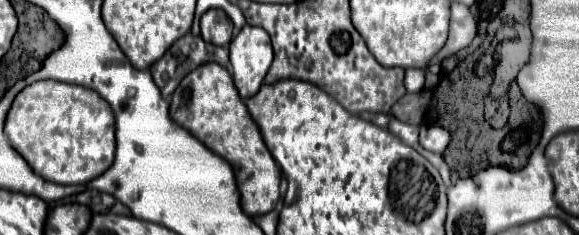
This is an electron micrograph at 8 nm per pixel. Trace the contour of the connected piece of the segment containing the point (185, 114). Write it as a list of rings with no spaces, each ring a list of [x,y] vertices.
[[[210,62],[190,72],[172,94],[170,116],[212,152],[230,162],[242,194],[242,210],[248,216],[260,216],[274,210],[280,200],[282,170],[266,148],[258,124],[252,120],[244,100],[234,88],[230,72],[224,66]]]

